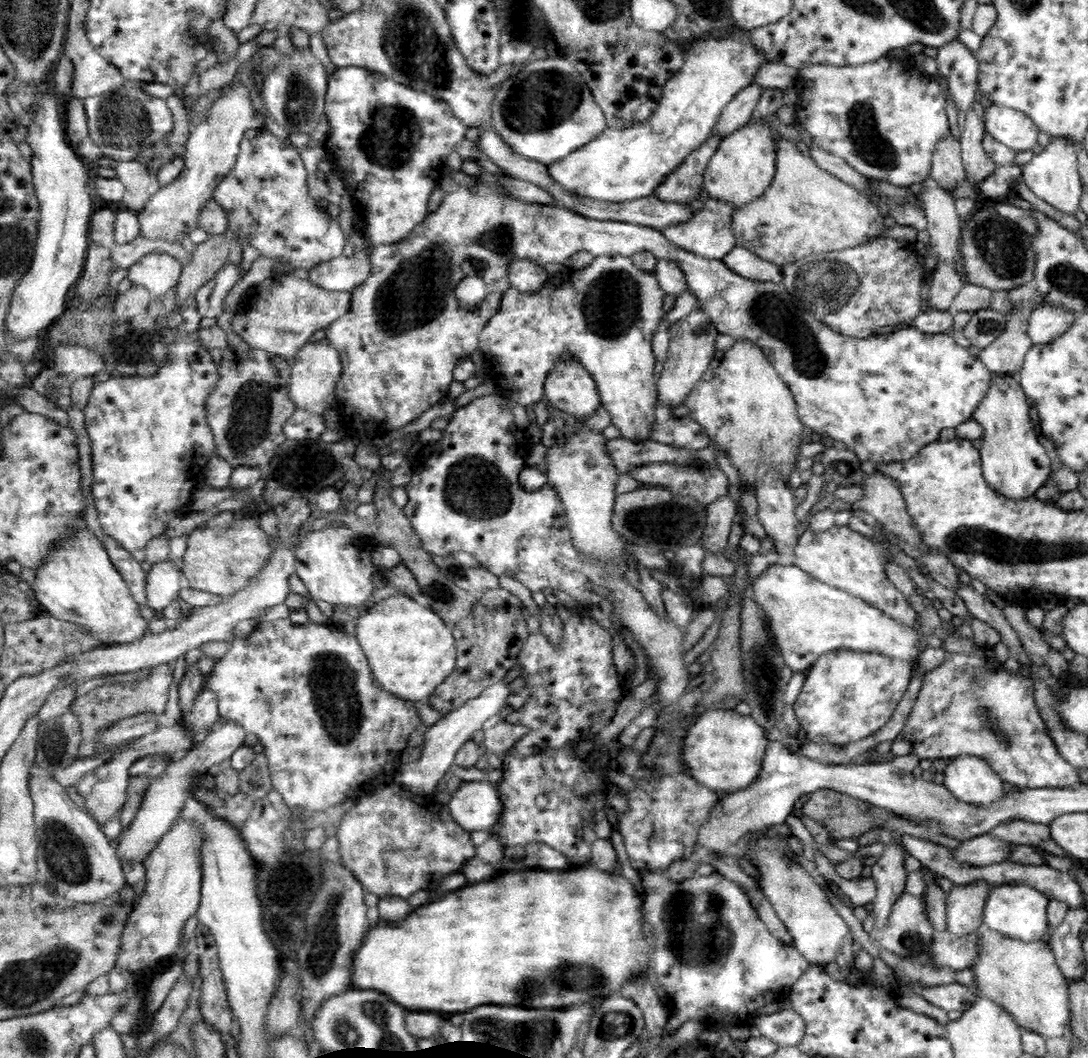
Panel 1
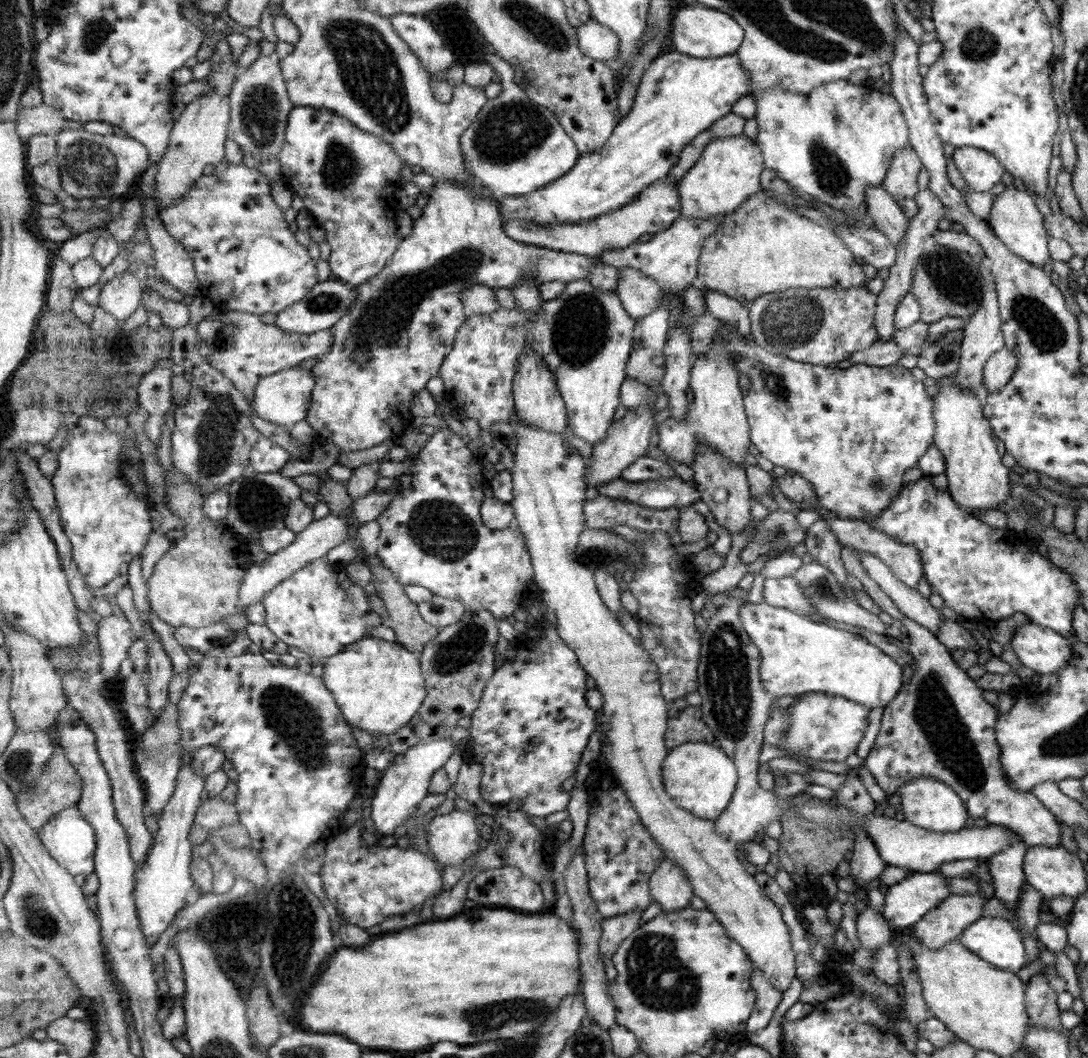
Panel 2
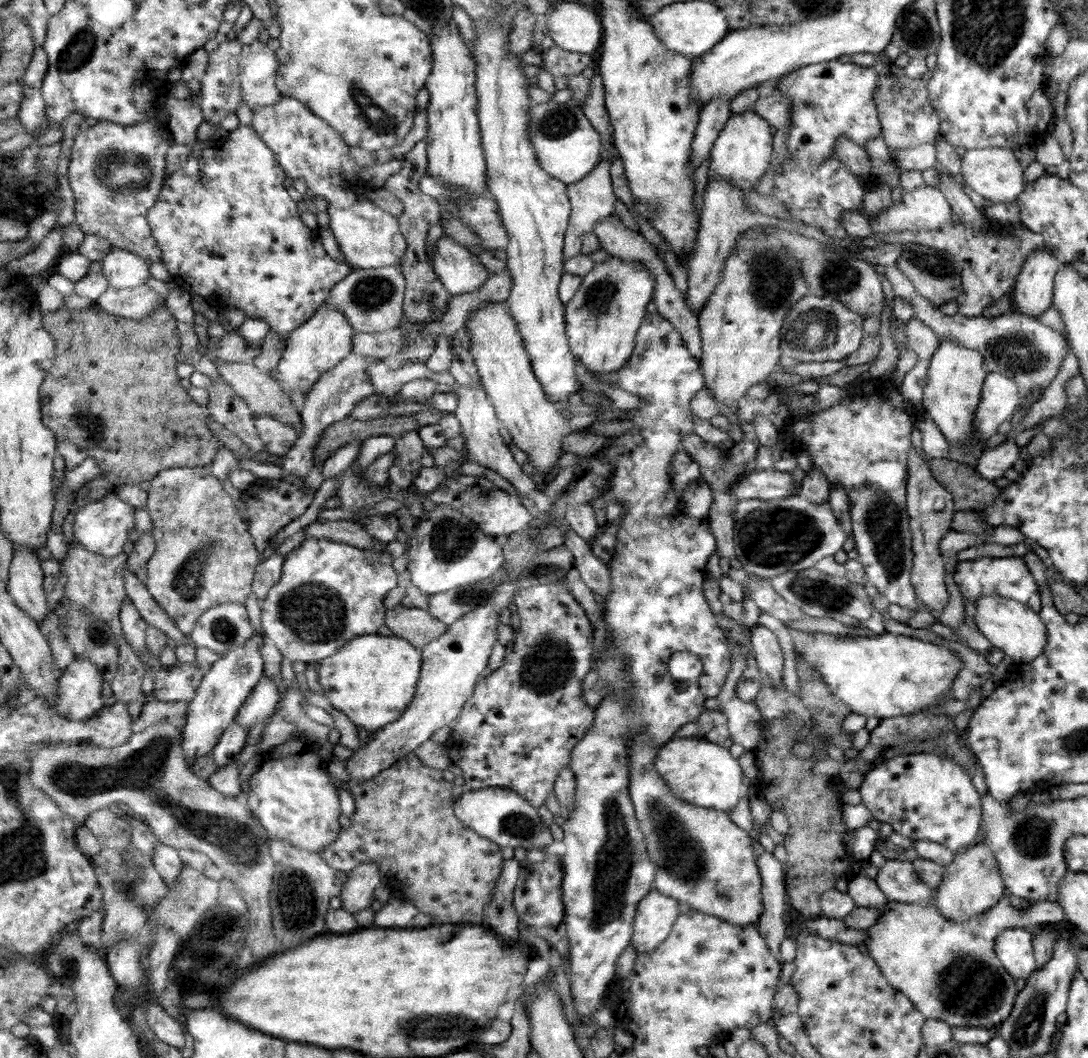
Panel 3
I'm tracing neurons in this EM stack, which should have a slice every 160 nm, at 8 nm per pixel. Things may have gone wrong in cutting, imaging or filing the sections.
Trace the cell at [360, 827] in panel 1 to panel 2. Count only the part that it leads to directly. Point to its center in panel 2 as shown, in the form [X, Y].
[367, 886]

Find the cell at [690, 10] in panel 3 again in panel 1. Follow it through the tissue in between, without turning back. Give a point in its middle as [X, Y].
[756, 1]

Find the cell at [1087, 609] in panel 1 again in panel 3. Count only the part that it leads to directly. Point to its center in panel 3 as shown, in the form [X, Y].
[1013, 628]

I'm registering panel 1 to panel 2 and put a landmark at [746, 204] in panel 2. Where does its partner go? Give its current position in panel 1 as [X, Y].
[788, 171]

